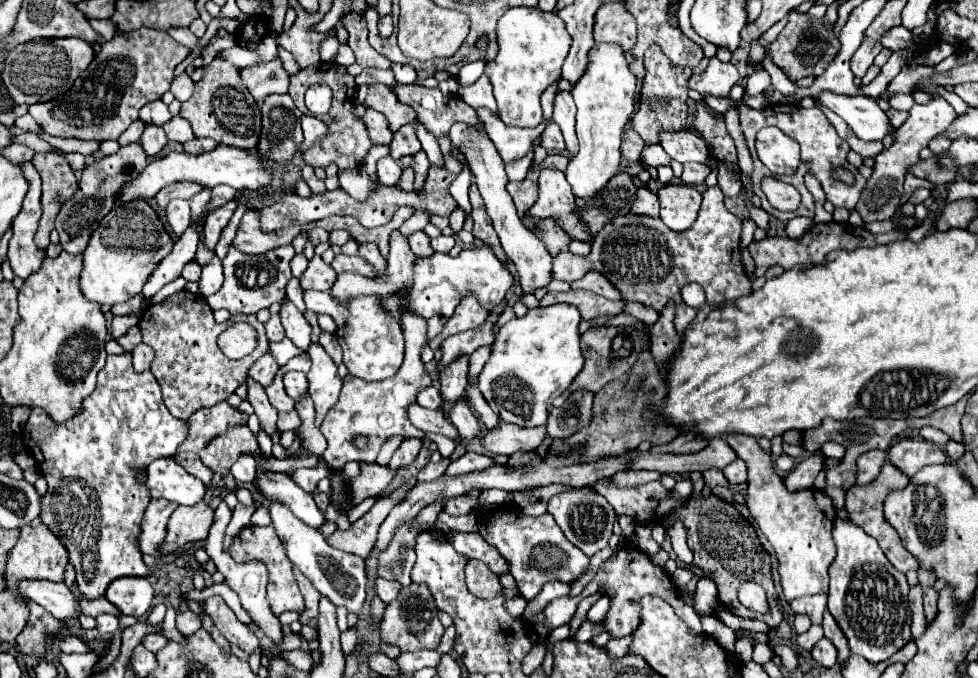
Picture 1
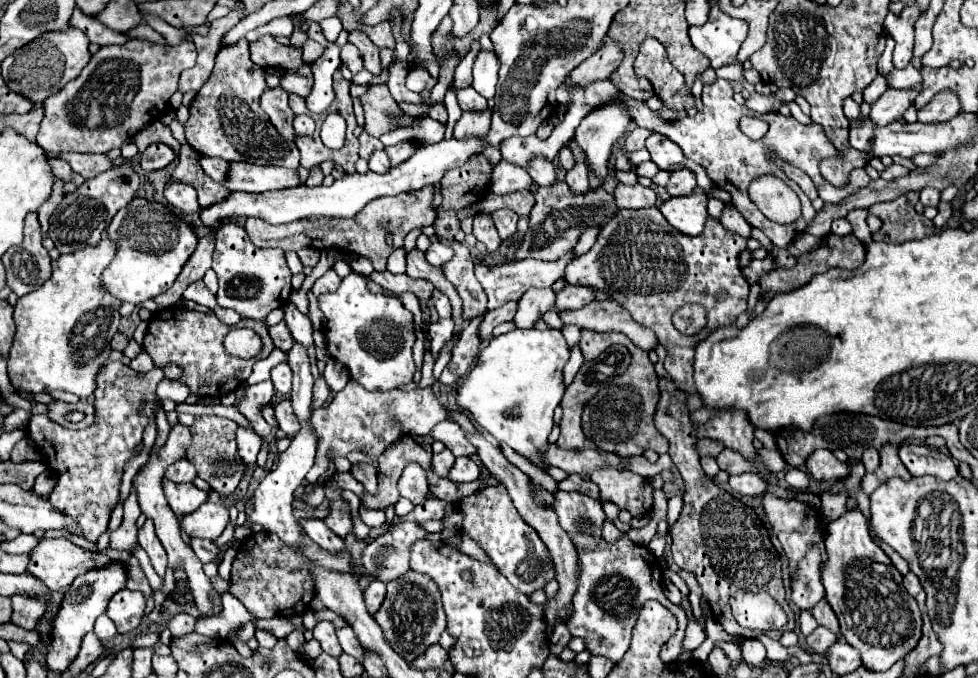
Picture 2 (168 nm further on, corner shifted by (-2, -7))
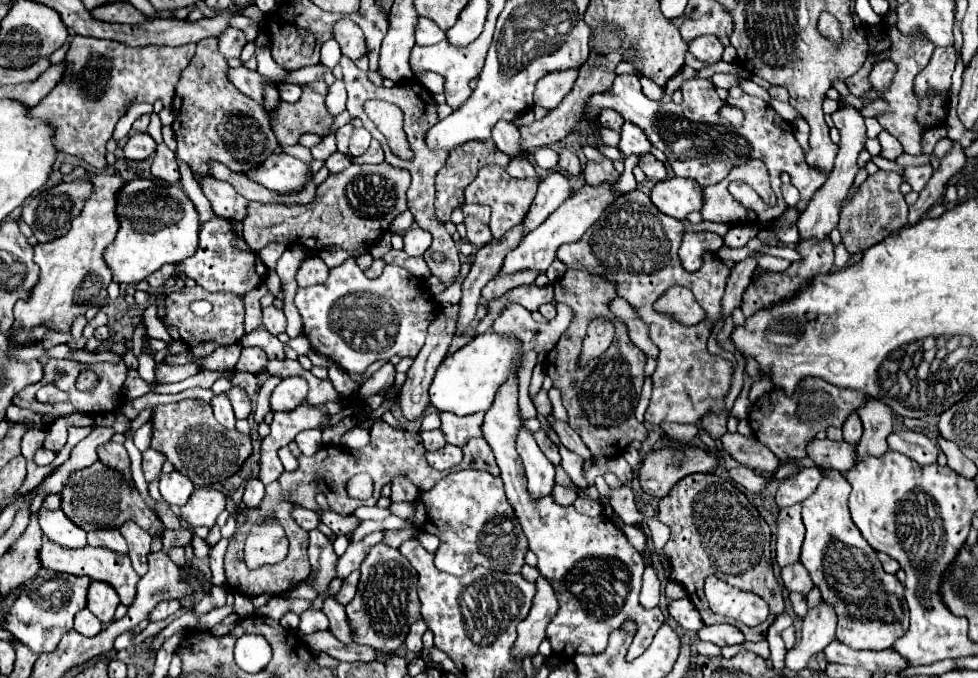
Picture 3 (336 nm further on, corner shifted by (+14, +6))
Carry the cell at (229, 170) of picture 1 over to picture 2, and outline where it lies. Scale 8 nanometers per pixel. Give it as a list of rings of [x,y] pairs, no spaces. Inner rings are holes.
[[[232,163],[228,179],[224,185],[228,185],[230,191],[248,191],[248,193],[264,193],[264,191],[278,191],[278,189],[290,189],[300,183],[298,173],[284,167],[260,167],[250,163]]]

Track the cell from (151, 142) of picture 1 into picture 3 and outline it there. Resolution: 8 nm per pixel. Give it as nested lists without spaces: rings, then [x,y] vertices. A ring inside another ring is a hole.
[[[132,134],[124,144],[124,156],[128,160],[146,160],[156,152],[156,146],[150,134]]]

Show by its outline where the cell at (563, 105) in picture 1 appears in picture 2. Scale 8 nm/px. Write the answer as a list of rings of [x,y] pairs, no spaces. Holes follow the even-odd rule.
[[[572,139],[572,151],[576,155],[576,167],[566,173],[564,181],[570,187],[572,195],[584,195],[588,191],[588,175],[586,175],[586,165],[584,165],[582,149],[578,147],[578,143],[574,139]]]

